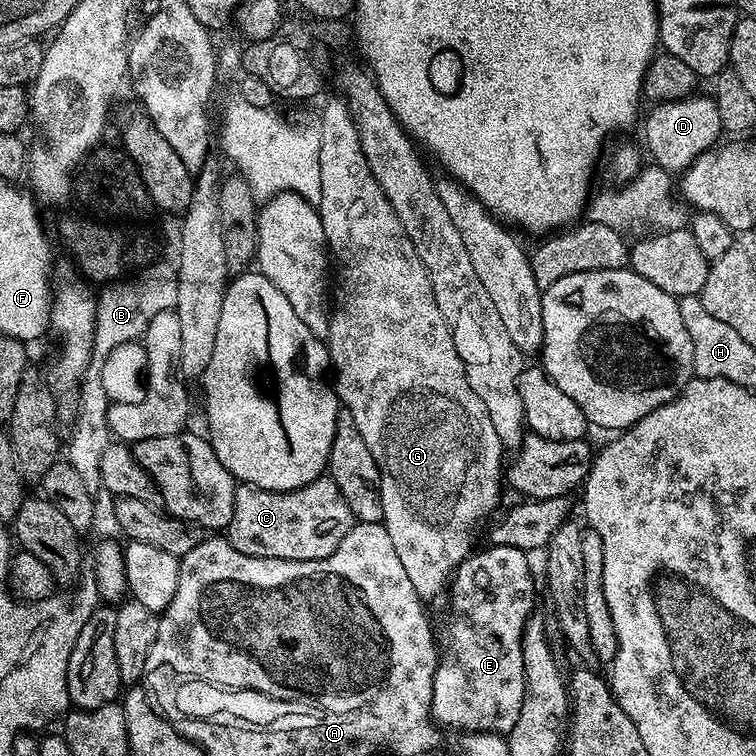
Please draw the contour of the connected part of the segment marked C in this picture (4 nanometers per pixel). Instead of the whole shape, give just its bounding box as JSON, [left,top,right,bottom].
[226,478,354,560]

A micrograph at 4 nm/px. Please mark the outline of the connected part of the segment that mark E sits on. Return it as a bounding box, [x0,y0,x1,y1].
[432,544,536,734]

